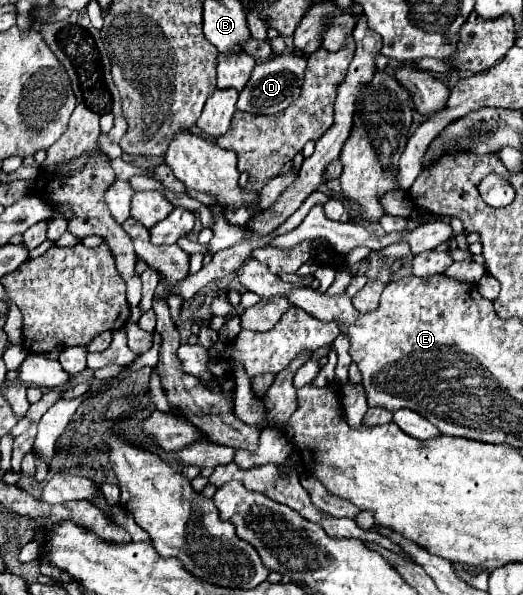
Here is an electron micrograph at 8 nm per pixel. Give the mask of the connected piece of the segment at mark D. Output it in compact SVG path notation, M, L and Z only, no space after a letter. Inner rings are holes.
M275 55L263 63L257 63L255 69L251 71L251 77L245 89L239 93L237 109L253 113L253 115L275 115L283 111L291 103L291 99L299 97L305 65L307 65L307 59L299 55Z

